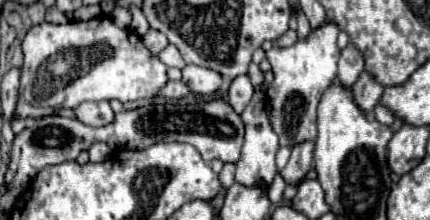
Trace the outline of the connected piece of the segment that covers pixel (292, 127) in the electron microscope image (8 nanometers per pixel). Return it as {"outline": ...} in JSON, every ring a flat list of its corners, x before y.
{"outline":[[326,20,322,26,312,30,304,40,298,40,294,46,272,46,266,52,266,58,270,60,274,72,270,94,266,94,270,106,270,122,274,132,280,136,282,146,292,148,296,142,316,138,316,110,322,92,336,80,336,64,340,56,340,48,336,46,338,32,340,30,336,22]]}

